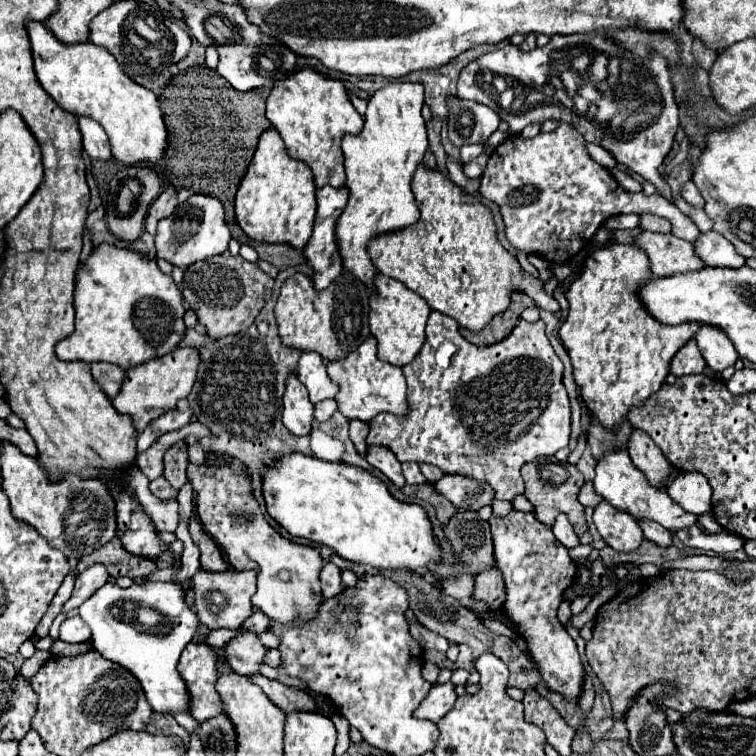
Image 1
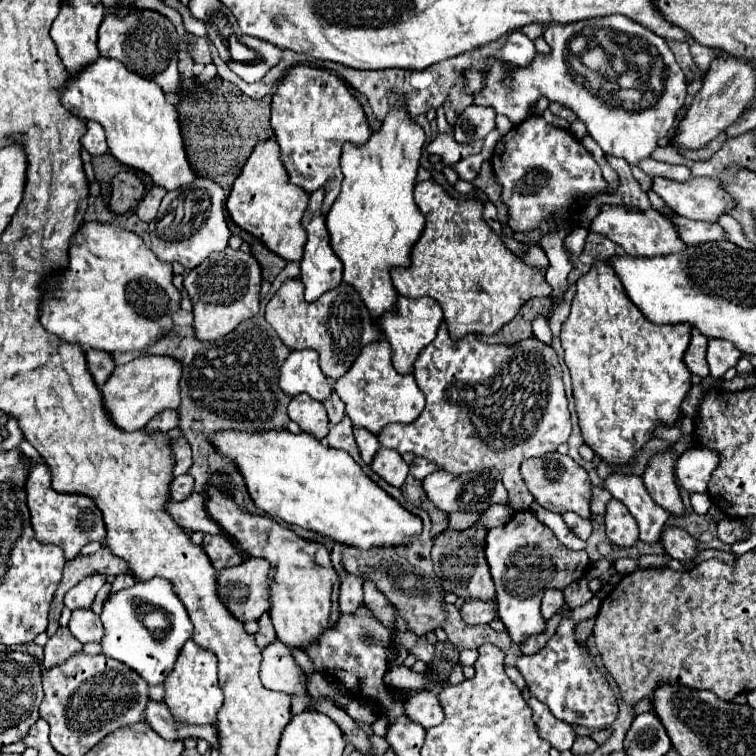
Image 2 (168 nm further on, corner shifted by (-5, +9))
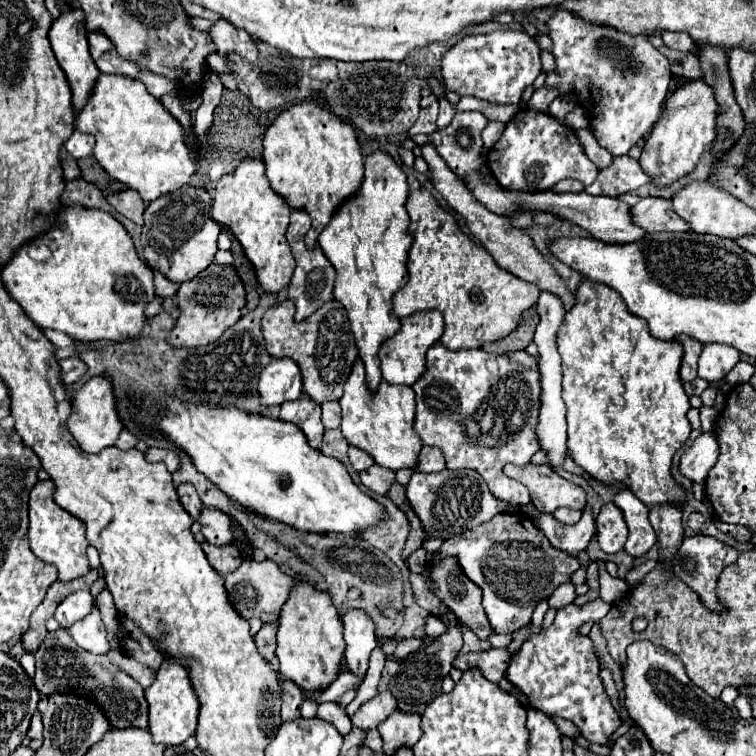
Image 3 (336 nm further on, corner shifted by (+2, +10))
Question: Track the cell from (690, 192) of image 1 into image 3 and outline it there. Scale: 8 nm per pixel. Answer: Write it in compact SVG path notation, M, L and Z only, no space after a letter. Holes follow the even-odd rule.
M626 154L616 156L606 170L600 170L596 182L586 186L584 192L594 196L620 196L640 188L642 184L648 184L648 180L650 176L640 168L640 162Z

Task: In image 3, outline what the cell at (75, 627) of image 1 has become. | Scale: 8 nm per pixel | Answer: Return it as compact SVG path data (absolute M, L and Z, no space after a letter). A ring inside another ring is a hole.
M95 604L92 611L86 618L74 622L70 628L68 628L70 636L74 638L74 642L92 652L92 654L106 654L110 650L110 644L108 644L108 638L106 638L106 626L102 622L100 611Z

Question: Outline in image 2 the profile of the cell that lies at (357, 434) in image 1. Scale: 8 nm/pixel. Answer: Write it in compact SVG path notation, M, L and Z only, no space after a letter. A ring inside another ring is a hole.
M355 429L355 441L357 441L357 449L359 449L359 453L361 453L361 459L363 459L367 465L371 465L375 453L381 449L377 437L371 435L371 433L365 431L365 429Z

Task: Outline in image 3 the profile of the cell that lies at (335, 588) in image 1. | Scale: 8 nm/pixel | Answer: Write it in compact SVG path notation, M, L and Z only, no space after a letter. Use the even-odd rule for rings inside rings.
M350 608L342 616L342 624L344 624L344 642L346 642L344 658L348 670L358 676L364 676L368 670L368 658L372 650L378 646L374 634L374 622L364 610Z

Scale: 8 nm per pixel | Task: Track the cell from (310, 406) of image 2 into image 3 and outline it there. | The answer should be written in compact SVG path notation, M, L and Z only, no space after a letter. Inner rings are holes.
M304 396L300 400L284 402L280 406L280 420L300 426L312 448L320 446L324 436L324 426L320 420L320 406L312 398Z

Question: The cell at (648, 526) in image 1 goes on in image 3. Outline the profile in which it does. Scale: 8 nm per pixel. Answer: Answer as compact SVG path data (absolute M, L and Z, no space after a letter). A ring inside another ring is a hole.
M690 536L684 538L680 552L682 566L676 566L676 576L688 584L694 592L698 592L712 610L722 610L722 606L716 602L714 588L716 588L716 576L720 570L728 564L734 564L738 560L738 550L730 546L730 550L710 536Z

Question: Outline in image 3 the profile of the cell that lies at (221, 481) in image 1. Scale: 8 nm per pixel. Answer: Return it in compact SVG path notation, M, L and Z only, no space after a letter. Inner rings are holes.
M296 576L294 582L296 584L292 584L290 596L284 602L278 618L276 658L284 678L296 682L308 692L324 690L336 680L344 654L340 616L328 592L316 590L308 580L302 580L300 576Z

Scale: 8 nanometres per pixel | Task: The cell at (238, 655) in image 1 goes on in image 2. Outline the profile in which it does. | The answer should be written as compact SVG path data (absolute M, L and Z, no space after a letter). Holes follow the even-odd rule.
M273 641L263 649L261 683L267 689L281 691L291 697L291 715L297 715L311 705L307 679L303 677L301 667L295 663L291 651L281 641Z

